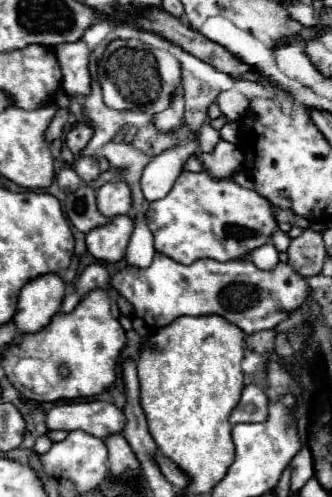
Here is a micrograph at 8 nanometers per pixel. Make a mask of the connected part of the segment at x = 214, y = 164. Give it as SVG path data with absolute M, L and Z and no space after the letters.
M219 140L211 154L197 152L197 156L203 160L207 172L215 178L231 178L231 174L243 170L241 164L245 160L243 152L235 144L229 144L225 140Z

